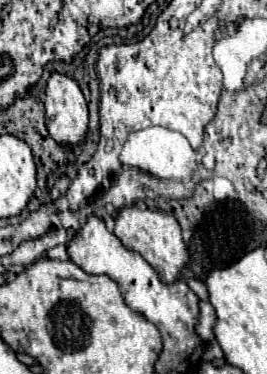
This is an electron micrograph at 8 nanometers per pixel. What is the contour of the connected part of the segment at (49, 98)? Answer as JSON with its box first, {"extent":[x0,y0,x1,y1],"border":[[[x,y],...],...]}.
{"extent":[46,71,88,143],"border":[[[52,71],[46,83],[46,127],[58,143],[80,143],[88,129],[88,107],[78,83]]]}

